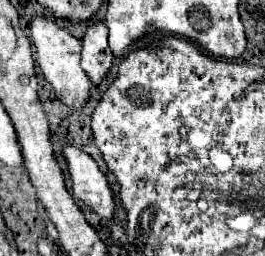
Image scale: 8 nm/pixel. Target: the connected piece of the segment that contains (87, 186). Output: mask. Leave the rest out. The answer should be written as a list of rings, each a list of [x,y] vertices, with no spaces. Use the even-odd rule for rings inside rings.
[[[65,145],[65,159],[73,181],[73,195],[91,207],[101,219],[113,219],[115,199],[111,183],[97,163],[75,145]]]

